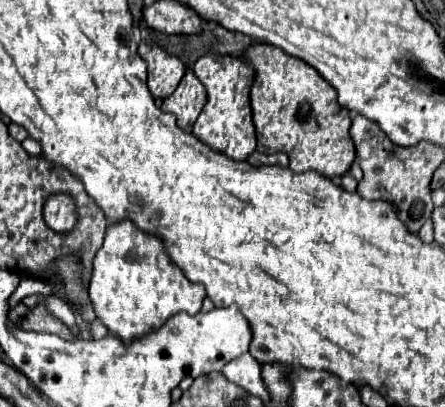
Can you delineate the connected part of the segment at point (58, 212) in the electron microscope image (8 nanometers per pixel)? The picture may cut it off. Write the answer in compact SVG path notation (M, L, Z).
M54 194L44 204L44 222L58 234L68 234L74 230L78 220L76 204L70 194Z

